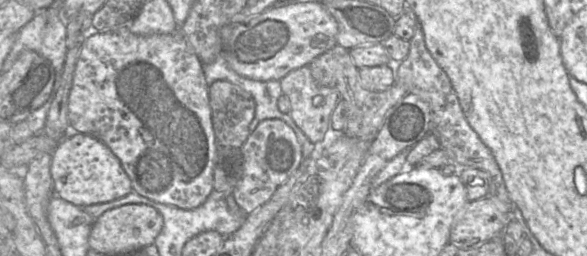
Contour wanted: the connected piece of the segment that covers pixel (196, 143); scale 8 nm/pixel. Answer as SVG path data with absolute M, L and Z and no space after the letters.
M124 25L114 29L104 30L104 31L91 31L82 43L78 60L76 62L72 87L71 87L69 98L68 98L68 119L69 119L70 129L71 129L70 131L92 135L100 139L103 143L105 143L110 148L110 150L116 155L116 157L119 159L123 169L129 176L132 184L132 190L134 190L138 194L148 199L151 199L158 203L175 206L181 209L194 209L202 205L206 201L210 193L214 190L213 175L214 175L214 169L216 165L219 163L219 146L216 141L215 132L214 132L213 123L212 123L212 112L211 112L211 107L209 103L209 85L204 76L203 63L194 53L194 51L192 50L191 46L189 45L187 39L185 38L185 36L183 35L180 29L170 34L153 34L153 35L146 35L146 36L132 33L129 30L128 25Z

